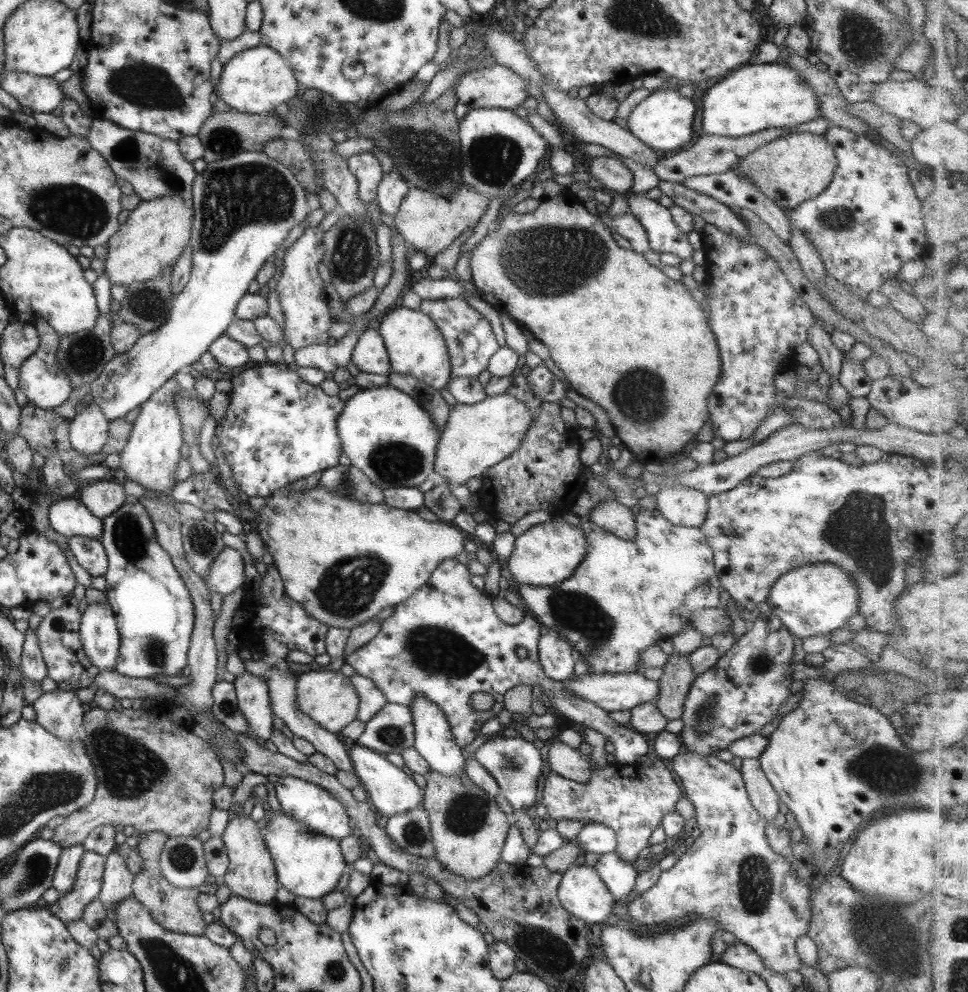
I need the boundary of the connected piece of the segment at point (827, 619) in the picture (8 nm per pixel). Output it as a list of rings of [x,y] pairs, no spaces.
[[[815,563],[801,565],[779,576],[765,602],[783,627],[803,640],[845,626],[847,620],[858,613],[859,598],[856,583],[845,569],[833,564]]]

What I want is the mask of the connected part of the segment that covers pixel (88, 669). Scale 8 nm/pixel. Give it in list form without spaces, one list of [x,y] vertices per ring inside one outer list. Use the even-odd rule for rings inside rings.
[[[72,592],[65,597],[63,605],[50,612],[42,618],[39,625],[34,630],[37,638],[37,644],[47,675],[56,684],[59,690],[78,691],[81,688],[87,688],[95,679],[98,670],[95,669],[89,660],[84,656],[81,649],[81,642],[78,638],[78,627],[80,624],[80,613],[77,608],[78,602],[72,596]]]

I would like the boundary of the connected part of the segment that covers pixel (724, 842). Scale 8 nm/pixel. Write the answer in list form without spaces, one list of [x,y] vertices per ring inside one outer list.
[[[682,750],[672,758],[671,770],[681,782],[682,794],[693,804],[695,825],[700,833],[674,866],[661,872],[653,886],[629,901],[627,906],[615,903],[611,910],[611,921],[625,922],[625,926],[627,922],[674,926],[695,917],[713,919],[719,930],[731,932],[735,940],[753,949],[761,957],[765,971],[785,976],[788,970],[799,970],[802,962],[795,952],[795,940],[807,934],[807,925],[811,921],[808,904],[811,885],[793,879],[789,862],[769,848],[764,833],[767,822],[749,804],[741,773],[731,764],[717,759],[715,754],[703,757],[687,750]]]

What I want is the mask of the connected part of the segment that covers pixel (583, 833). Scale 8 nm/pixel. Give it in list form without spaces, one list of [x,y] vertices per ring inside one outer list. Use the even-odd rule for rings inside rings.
[[[597,823],[584,824],[572,842],[581,850],[585,850],[585,853],[592,852],[598,855],[614,852],[617,845],[615,832]]]

